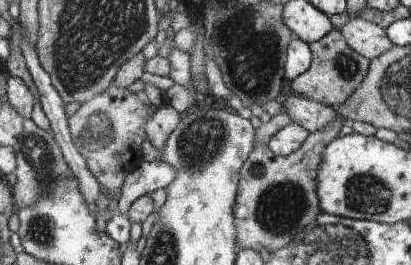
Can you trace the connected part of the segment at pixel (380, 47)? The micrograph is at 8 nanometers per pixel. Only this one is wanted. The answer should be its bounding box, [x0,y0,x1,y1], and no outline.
[340,18,395,61]

